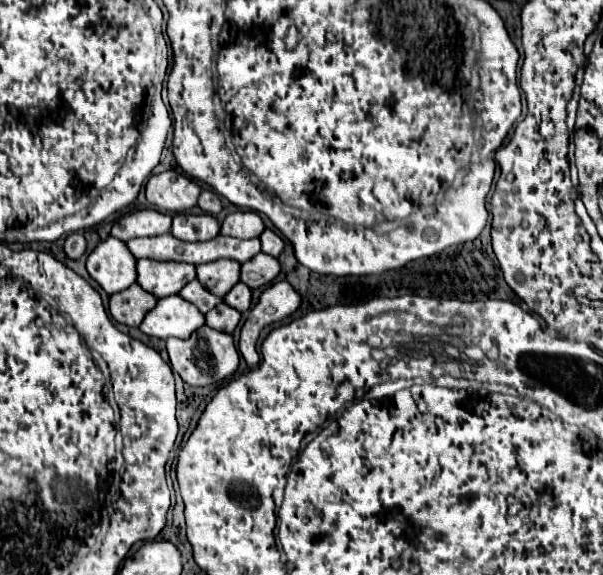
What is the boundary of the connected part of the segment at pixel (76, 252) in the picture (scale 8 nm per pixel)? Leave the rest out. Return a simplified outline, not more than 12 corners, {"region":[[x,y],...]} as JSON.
{"region":[[71,233],[65,241],[69,259],[79,259],[85,253],[85,237]]}

